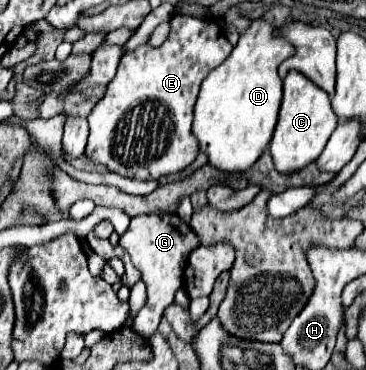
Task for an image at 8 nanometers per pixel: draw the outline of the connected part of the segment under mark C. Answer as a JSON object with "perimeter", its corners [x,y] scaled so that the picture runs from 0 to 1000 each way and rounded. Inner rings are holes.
{"perimeter":[[[787,192],[776,214],[776,268],[760,305],[760,332],[738,381],[738,408],[754,457],[765,468],[798,468],[863,435],[869,419],[885,408],[918,338],[923,316],[907,300],[896,251],[874,246],[874,235],[863,235],[847,214],[836,214],[814,192]]]}

